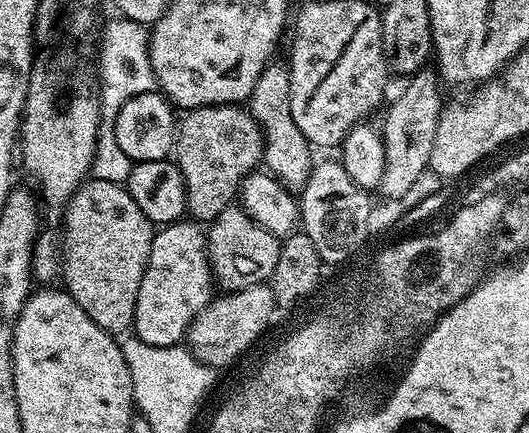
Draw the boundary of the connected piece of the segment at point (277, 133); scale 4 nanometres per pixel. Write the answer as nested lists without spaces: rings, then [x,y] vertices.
[[[286,62],[268,63],[257,79],[249,100],[249,110],[263,130],[263,163],[266,170],[288,188],[302,188],[313,166],[313,148],[301,133],[297,121],[293,121],[293,113],[289,109],[289,73]]]

